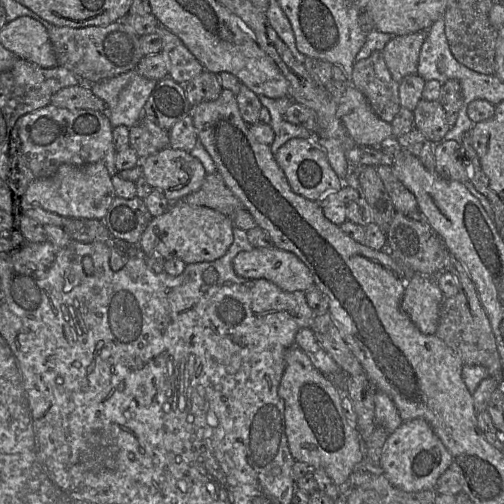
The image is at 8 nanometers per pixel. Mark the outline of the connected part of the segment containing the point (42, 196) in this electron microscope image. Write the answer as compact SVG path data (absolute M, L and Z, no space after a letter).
M103 162L85 165L62 164L56 172L36 180L29 199L45 210L67 218L102 220L116 197L111 176Z

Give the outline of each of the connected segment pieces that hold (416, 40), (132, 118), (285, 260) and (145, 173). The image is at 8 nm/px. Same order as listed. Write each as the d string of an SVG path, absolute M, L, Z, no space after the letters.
M428 29L411 34L393 36L382 53L393 79L400 82L405 76L417 74L421 47Z
M132 69L88 84L92 92L105 102L112 127L124 125L130 128L138 125L144 117L144 105L157 82Z
M276 247L239 252L233 259L233 269L238 276L266 279L288 292L306 294L316 287L308 267L295 254Z
M170 146L141 159L141 167L142 176L146 181L154 189L161 191L171 204L197 191L202 186L207 175L199 159L187 151L174 149Z

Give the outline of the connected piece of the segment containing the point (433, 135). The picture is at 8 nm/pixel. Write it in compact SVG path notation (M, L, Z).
M422 98L413 111L413 116L414 127L434 144L443 141L451 128L439 101L427 101Z

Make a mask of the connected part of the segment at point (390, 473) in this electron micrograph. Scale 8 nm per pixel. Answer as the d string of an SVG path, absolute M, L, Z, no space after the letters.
M413 419L402 424L384 444L379 471L396 488L406 492L435 490L440 476L450 467L452 457L430 425L423 419Z

